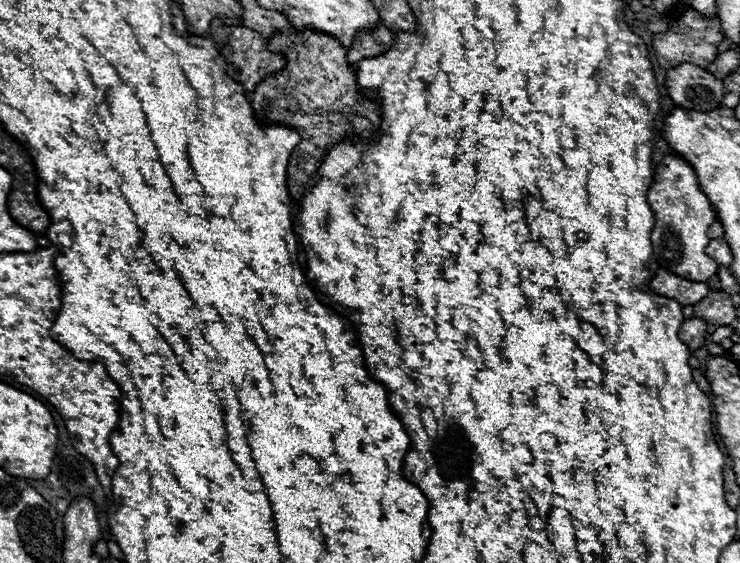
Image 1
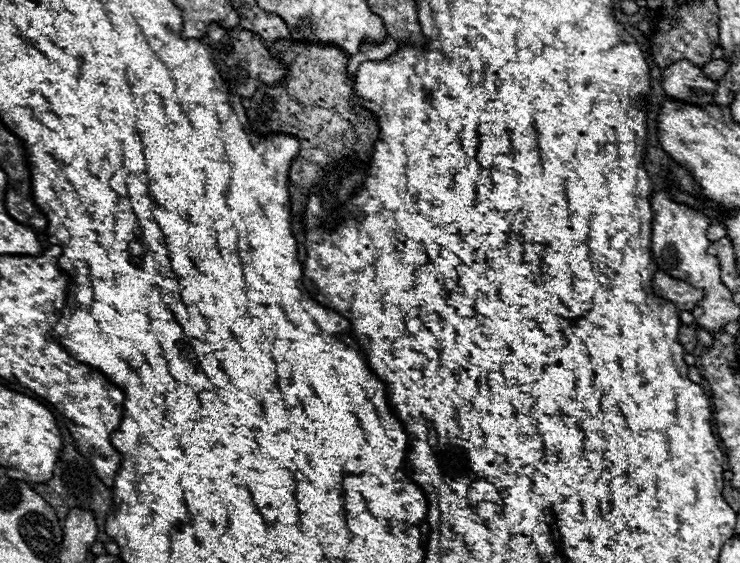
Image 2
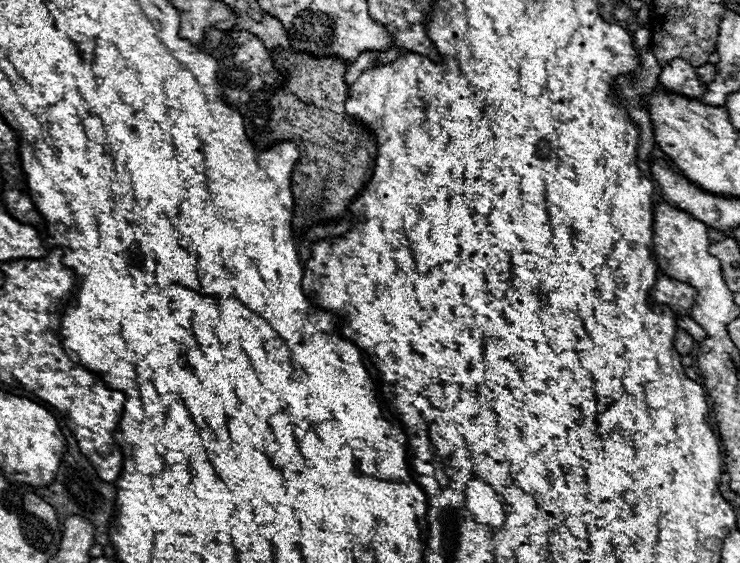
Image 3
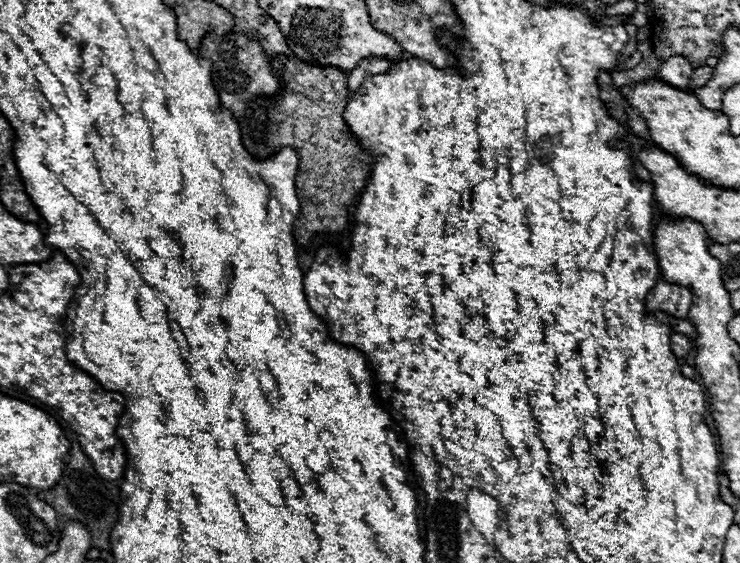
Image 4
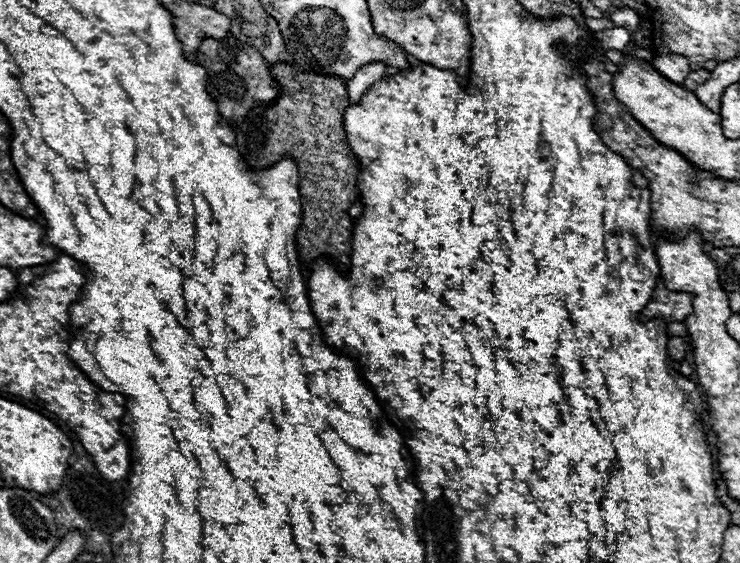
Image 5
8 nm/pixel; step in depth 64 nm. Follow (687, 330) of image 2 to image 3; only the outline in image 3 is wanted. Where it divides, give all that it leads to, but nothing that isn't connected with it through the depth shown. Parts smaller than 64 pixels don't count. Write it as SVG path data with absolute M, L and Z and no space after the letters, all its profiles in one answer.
M680 328L680 330L676 332L674 346L676 346L676 350L678 350L680 354L688 354L688 352L692 352L692 348L694 348L694 338L692 338L686 330Z

